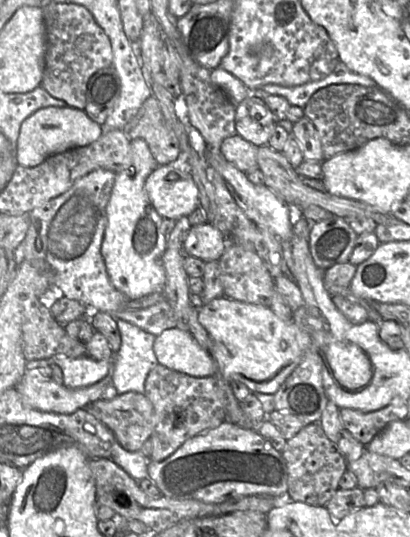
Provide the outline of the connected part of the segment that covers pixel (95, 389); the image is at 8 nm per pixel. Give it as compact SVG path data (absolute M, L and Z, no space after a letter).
M113 367L108 376L99 383L72 389L54 380L46 380L39 372L26 371L17 385L23 402L30 408L57 414L72 414L87 408L92 402L101 399L105 389L112 385Z

